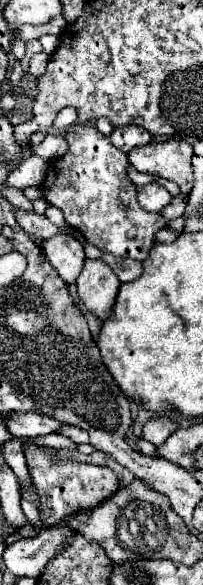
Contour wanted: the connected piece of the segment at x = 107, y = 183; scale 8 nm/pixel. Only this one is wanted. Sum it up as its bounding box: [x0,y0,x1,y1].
[42,124,170,260]

